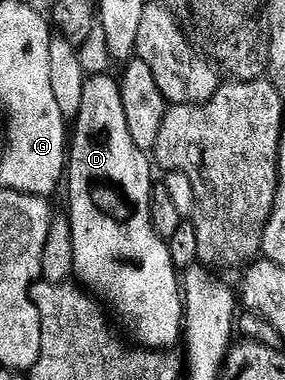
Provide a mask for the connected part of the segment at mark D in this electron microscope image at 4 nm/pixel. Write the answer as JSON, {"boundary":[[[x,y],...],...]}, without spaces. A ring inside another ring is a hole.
{"boundary":[[[106,72],[97,73],[88,76],[85,83],[85,92],[81,94],[81,111],[73,118],[73,132],[69,137],[69,164],[65,170],[65,190],[67,197],[71,200],[71,213],[69,220],[71,230],[73,231],[73,263],[75,264],[74,276],[78,284],[84,290],[90,291],[112,314],[123,320],[123,325],[129,332],[135,336],[134,344],[145,349],[158,349],[160,351],[170,350],[171,345],[180,344],[181,338],[185,333],[185,310],[183,307],[183,290],[181,288],[181,277],[177,272],[173,259],[169,255],[169,247],[166,240],[157,235],[157,231],[151,222],[151,191],[153,180],[151,181],[151,169],[153,170],[153,161],[148,154],[142,153],[133,143],[129,135],[129,123],[125,123],[125,103],[121,103],[121,91],[119,90],[118,80]]]}

